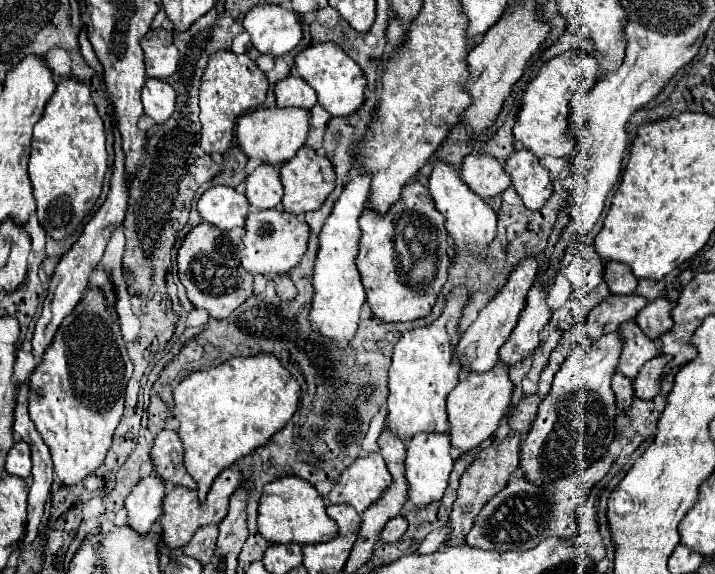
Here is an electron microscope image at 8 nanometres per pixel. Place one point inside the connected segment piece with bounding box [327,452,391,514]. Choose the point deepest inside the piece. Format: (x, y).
(361, 484)

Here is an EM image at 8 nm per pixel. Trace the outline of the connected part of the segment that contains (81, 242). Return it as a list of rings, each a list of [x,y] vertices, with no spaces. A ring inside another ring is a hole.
[[[115,130],[115,170],[113,170],[113,178],[111,178],[111,190],[107,200],[103,202],[103,206],[97,210],[97,214],[89,220],[89,224],[85,226],[83,234],[79,236],[79,240],[73,244],[73,248],[59,260],[49,290],[47,290],[47,298],[45,298],[45,306],[43,306],[43,314],[35,324],[35,334],[33,334],[33,356],[37,362],[41,362],[41,356],[45,352],[45,348],[51,344],[61,320],[65,316],[69,316],[69,312],[73,312],[75,304],[81,300],[87,284],[89,284],[89,274],[93,272],[93,268],[99,264],[103,252],[105,252],[105,244],[111,236],[111,232],[123,222],[125,218],[125,210],[127,210],[127,200],[129,200],[129,190],[125,184],[125,168],[123,168],[123,152],[121,152],[121,136]]]

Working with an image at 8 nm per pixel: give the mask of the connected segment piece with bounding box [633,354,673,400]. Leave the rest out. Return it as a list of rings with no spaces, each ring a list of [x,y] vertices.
[[[659,354],[657,358],[649,360],[641,370],[639,370],[639,376],[633,384],[635,388],[635,396],[643,398],[643,400],[653,400],[659,390],[661,390],[661,380],[663,380],[663,370],[665,366],[671,362],[673,358],[669,356],[663,356]]]

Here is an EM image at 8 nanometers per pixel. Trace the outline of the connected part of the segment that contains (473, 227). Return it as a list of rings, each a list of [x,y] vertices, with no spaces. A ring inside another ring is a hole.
[[[437,160],[433,174],[429,176],[429,192],[437,210],[445,216],[445,228],[449,230],[455,246],[459,250],[479,250],[483,252],[485,246],[495,238],[497,232],[497,214],[489,206],[487,200],[481,200],[463,180],[461,170],[445,160]]]

